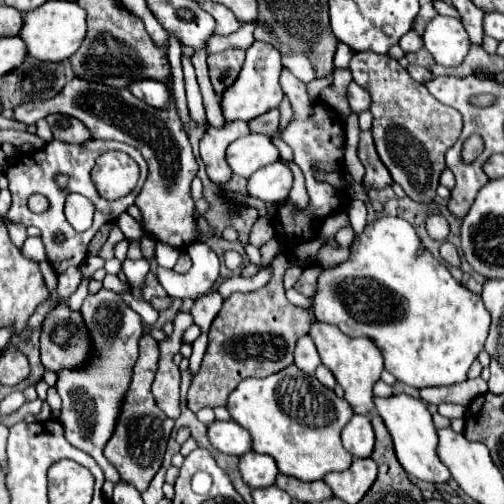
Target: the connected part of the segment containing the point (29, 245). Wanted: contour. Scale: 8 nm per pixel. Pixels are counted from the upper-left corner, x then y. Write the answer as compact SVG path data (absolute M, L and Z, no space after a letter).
M27 238L25 240L25 244L23 244L23 250L27 250L25 252L25 258L27 260L33 260L33 262L47 262L47 256L45 256L45 252L43 252L43 242L41 242L41 238Z

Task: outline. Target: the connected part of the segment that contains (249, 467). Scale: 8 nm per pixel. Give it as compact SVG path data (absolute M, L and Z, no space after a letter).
M253 450L247 452L245 456L241 456L239 470L241 470L245 484L249 484L251 488L271 486L271 484L275 484L275 478L277 478L275 460L267 454L257 454Z

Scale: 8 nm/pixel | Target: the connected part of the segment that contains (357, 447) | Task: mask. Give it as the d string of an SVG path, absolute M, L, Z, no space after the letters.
M355 414L349 424L341 432L341 440L347 452L351 452L355 458L369 458L375 444L375 434L371 428L369 416Z

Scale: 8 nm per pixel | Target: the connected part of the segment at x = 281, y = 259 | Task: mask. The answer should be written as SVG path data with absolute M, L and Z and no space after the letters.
M331 214L329 220L325 220L325 224L321 226L321 232L313 240L299 244L289 254L281 252L271 260L269 268L273 276L261 290L249 292L249 294L233 294L229 300L223 302L223 308L213 320L209 330L209 346L203 356L201 370L193 378L189 394L187 394L187 406L191 412L199 412L201 408L225 406L227 396L237 388L241 380L249 376L265 378L293 364L295 344L303 334L309 332L313 320L307 310L293 306L285 298L283 274L293 264L305 264L309 260L315 260L317 250L325 244L327 238L337 234L339 226L345 224L345 220L349 218Z

